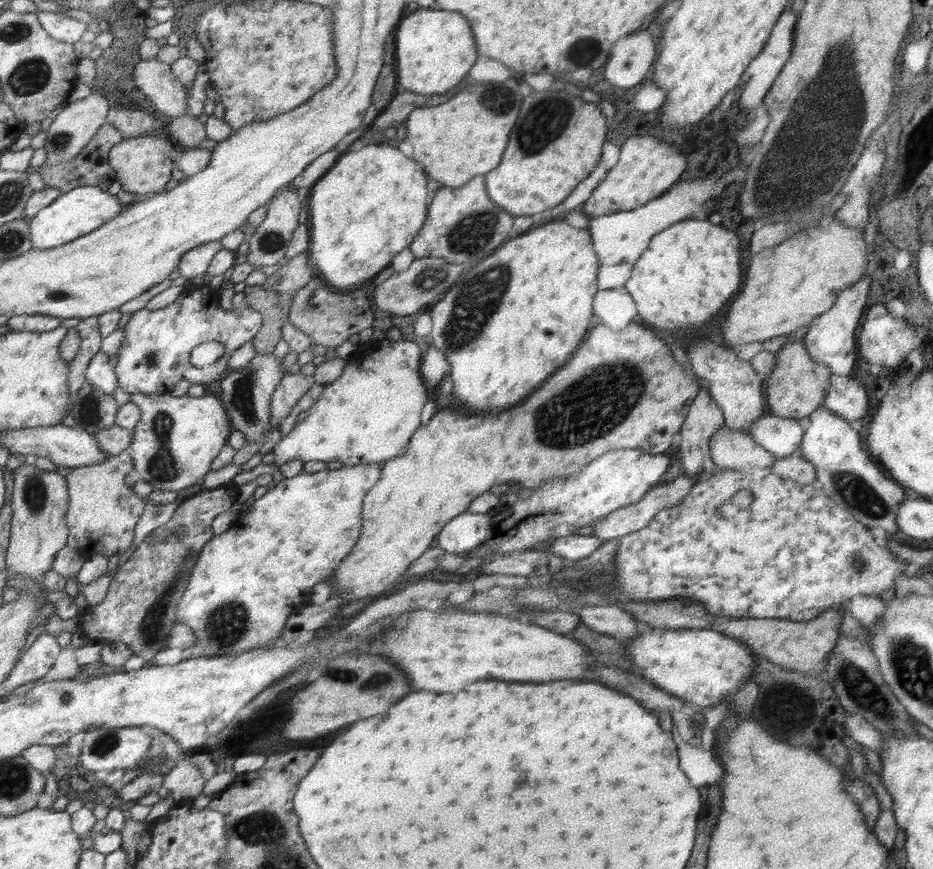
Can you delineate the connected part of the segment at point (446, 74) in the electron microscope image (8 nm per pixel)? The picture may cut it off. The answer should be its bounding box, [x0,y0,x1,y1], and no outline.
[394,8,476,94]

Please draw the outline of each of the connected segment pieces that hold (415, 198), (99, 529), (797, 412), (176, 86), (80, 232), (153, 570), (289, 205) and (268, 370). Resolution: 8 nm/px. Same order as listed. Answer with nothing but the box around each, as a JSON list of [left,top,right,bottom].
[[309,144,428,290],[66,447,147,558],[766,334,832,421],[133,58,189,118],[28,185,125,249],[81,487,236,665],[246,188,303,266],[220,353,285,455]]

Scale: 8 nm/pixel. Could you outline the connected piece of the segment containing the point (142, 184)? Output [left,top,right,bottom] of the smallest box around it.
[109,132,172,198]

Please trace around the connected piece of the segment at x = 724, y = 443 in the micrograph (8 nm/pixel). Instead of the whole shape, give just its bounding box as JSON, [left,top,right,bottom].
[710,424,777,470]

